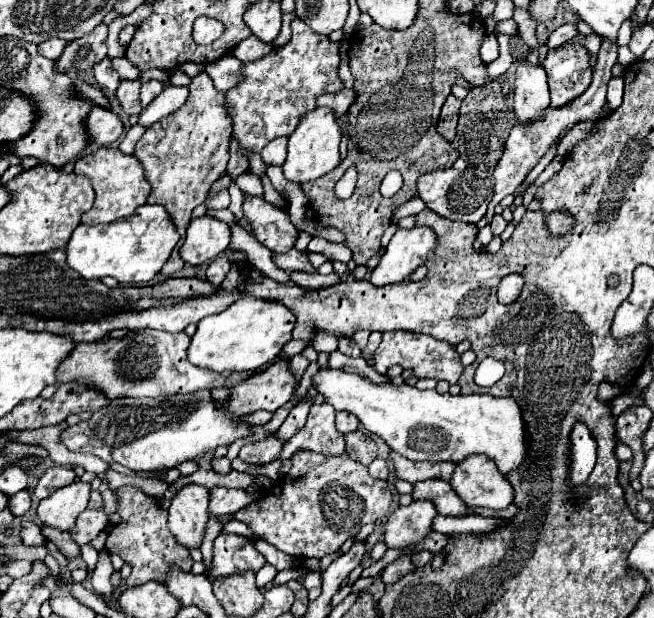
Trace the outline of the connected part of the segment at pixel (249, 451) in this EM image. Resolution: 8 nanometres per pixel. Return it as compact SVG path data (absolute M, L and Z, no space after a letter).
M270 436L266 442L250 442L242 446L238 458L248 464L268 464L278 458L282 448L282 442L278 442L274 436Z

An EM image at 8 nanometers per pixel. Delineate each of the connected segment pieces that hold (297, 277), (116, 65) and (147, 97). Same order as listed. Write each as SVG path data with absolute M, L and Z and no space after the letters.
M294 270L294 272L290 272L290 278L292 278L294 282L300 282L304 288L324 288L324 286L328 286L328 284L340 282L340 276L338 276L336 272L332 272L332 274L328 274L328 276L322 276L322 274L318 274L318 272L310 274L310 272Z
M112 58L112 68L122 76L122 78L128 78L128 80L136 80L140 76L140 70L134 68L126 58Z
M150 80L146 84L142 84L142 92L140 92L140 100L142 100L142 106L148 106L162 90L166 88L164 82L160 80Z

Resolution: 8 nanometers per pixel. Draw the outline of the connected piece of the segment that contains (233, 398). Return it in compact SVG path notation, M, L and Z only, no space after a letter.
M278 360L264 372L240 382L230 390L228 408L236 414L250 414L256 410L270 410L284 406L296 388L296 376L290 368L290 360Z

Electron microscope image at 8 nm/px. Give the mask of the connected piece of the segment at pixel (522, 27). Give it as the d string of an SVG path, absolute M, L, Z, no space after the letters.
M515 8L512 17L518 25L519 33L524 41L529 47L531 47L532 52L527 57L527 62L532 65L538 65L538 48L539 44L536 37L536 27L537 22L534 18L530 17L526 10Z

